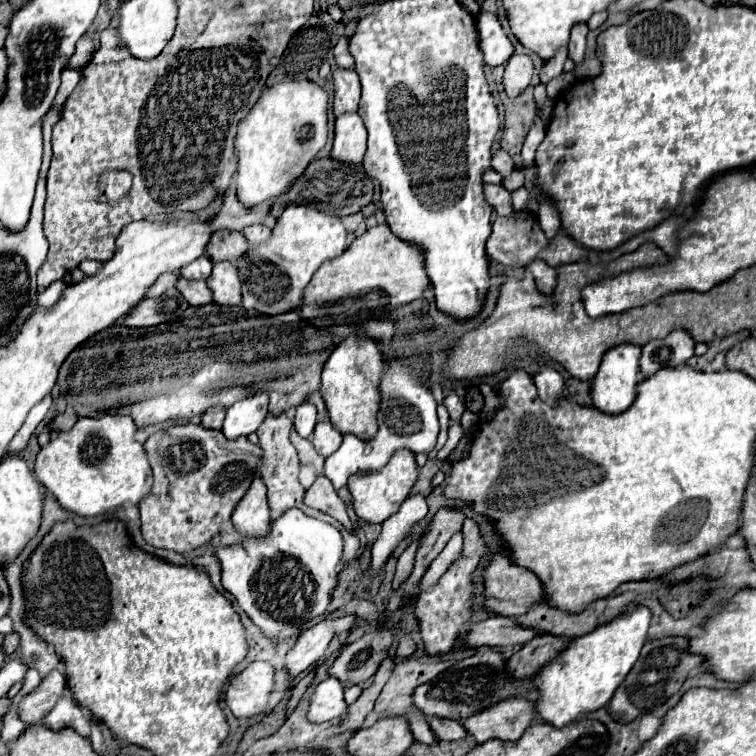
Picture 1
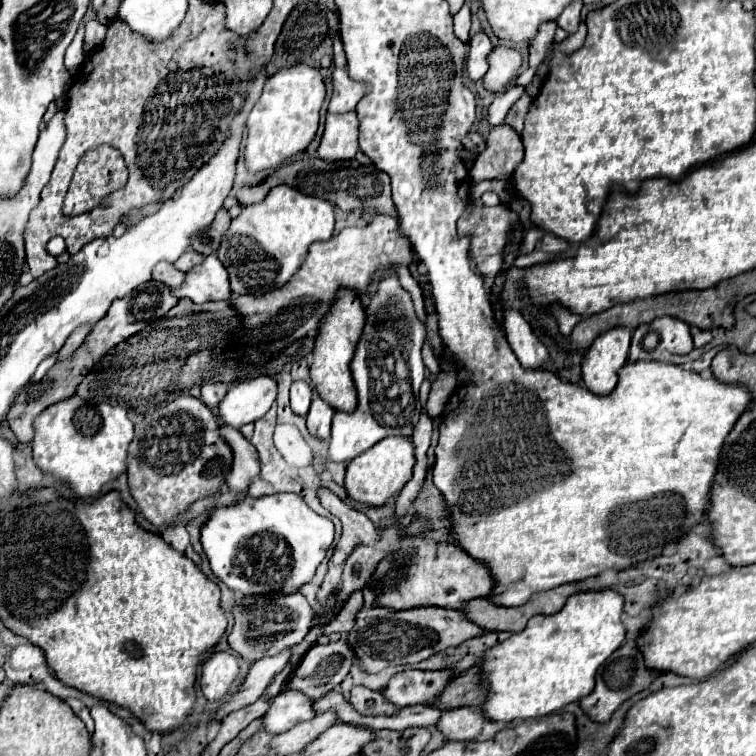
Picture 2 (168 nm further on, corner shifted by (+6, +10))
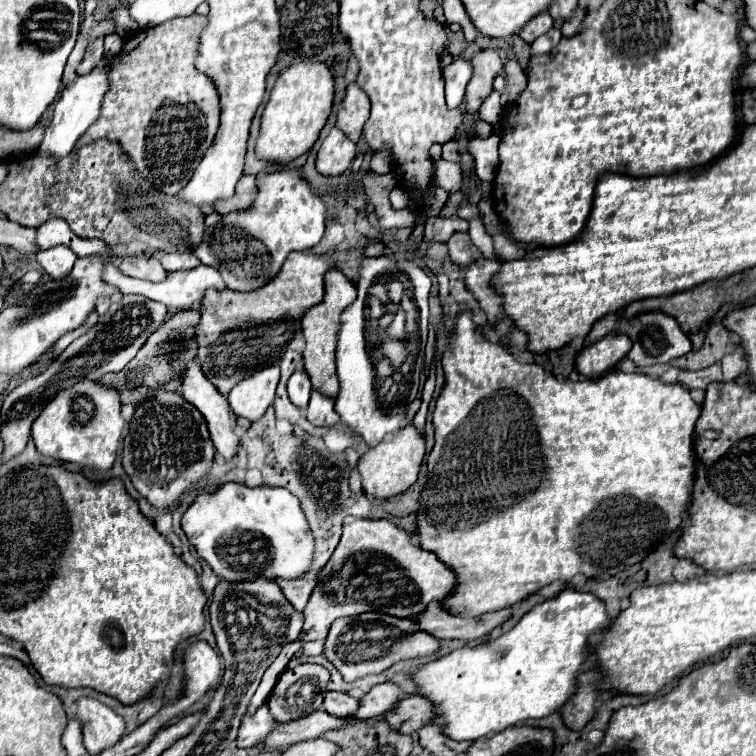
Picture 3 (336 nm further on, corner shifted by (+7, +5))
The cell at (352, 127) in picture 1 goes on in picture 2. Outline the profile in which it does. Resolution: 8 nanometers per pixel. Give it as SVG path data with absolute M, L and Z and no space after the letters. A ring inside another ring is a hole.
M355 112L327 114L325 132L319 144L319 158L323 160L349 160L357 154L359 138L359 118Z

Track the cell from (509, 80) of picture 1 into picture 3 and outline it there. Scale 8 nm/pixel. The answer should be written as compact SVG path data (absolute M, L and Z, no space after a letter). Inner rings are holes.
M482 49L478 51L474 57L472 57L472 79L466 87L466 99L464 99L464 105L466 105L466 111L468 113L478 113L482 101L492 93L492 79L502 71L502 59L498 57L498 53L494 49Z

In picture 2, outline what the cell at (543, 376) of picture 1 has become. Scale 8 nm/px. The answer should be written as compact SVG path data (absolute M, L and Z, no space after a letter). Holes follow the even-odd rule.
M507 310L503 326L505 326L507 342L515 352L515 356L519 358L521 366L529 370L541 368L549 358L549 354L547 354L547 348L533 334L527 320L517 310Z

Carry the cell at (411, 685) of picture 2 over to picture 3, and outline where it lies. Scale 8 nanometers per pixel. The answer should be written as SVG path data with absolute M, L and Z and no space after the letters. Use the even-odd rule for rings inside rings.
M382 683L376 685L374 689L370 689L362 699L360 699L360 707L354 713L354 719L370 719L370 717L382 717L386 711L390 711L398 701L402 699L400 695L400 687L392 685L392 683Z

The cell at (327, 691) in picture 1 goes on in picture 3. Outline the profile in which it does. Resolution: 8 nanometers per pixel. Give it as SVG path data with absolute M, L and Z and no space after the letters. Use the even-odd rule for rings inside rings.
M262 705L256 709L254 715L246 715L242 719L242 725L240 725L240 731L236 737L236 745L240 749L256 747L272 729L276 729L276 725L278 723L272 719L268 707Z

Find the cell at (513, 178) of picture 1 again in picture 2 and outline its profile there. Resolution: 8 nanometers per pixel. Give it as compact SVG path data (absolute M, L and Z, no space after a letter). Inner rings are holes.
M499 124L491 130L487 138L485 152L479 154L471 166L471 180L477 184L487 178L505 178L509 180L515 168L523 160L523 144L519 134L509 124Z

